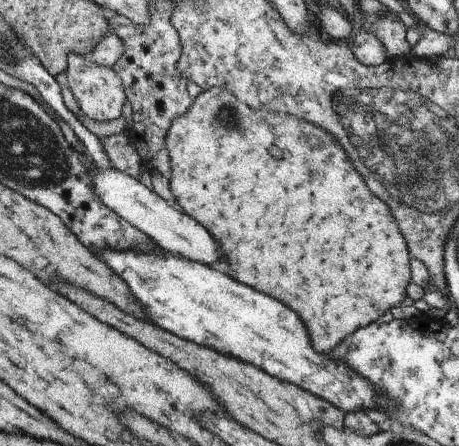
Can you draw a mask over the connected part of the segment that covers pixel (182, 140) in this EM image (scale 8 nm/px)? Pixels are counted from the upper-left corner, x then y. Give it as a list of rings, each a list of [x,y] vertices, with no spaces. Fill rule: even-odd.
[[[214,87],[214,88],[211,88],[211,89],[210,89],[210,90],[207,90],[207,91],[205,91],[205,92],[201,92],[201,93],[200,93],[200,94],[199,94],[199,96],[197,96],[197,98],[195,98],[195,101],[194,101],[194,102],[193,102],[193,103],[192,103],[192,106],[191,106],[191,107],[190,107],[190,108],[189,108],[189,111],[188,111],[188,112],[187,112],[187,113],[186,113],[186,114],[183,114],[183,115],[180,115],[180,116],[177,116],[177,117],[176,117],[176,118],[175,118],[175,119],[173,119],[173,123],[172,123],[172,124],[171,124],[171,127],[170,127],[170,128],[169,128],[169,131],[168,131],[168,134],[167,134],[167,137],[166,137],[166,138],[165,138],[165,142],[166,142],[166,148],[167,148],[167,150],[168,150],[168,154],[169,154],[169,159],[170,159],[170,168],[171,168],[171,177],[170,177],[170,179],[169,179],[169,186],[171,186],[171,192],[172,192],[172,193],[173,193],[173,195],[174,195],[174,196],[175,196],[175,199],[177,199],[177,203],[178,203],[178,204],[177,204],[177,207],[178,207],[178,208],[180,208],[180,209],[181,209],[181,210],[182,210],[182,211],[183,211],[183,212],[184,212],[184,213],[185,213],[185,214],[187,214],[187,215],[188,215],[188,216],[191,216],[191,218],[193,218],[193,220],[195,220],[195,221],[196,221],[196,222],[199,222],[199,224],[203,224],[203,226],[205,226],[205,228],[207,228],[207,230],[209,230],[209,232],[211,232],[211,234],[213,234],[213,236],[215,236],[215,240],[217,240],[217,242],[219,242],[219,244],[221,244],[221,250],[223,250],[223,264],[219,264],[219,263],[215,263],[215,264],[214,264],[214,265],[213,265],[213,266],[214,266],[214,269],[215,269],[215,270],[218,270],[218,271],[221,271],[221,272],[222,272],[222,273],[223,273],[223,274],[226,274],[226,275],[229,275],[229,276],[230,276],[230,277],[233,277],[233,278],[235,278],[235,280],[239,280],[239,282],[243,282],[243,284],[249,284],[249,286],[251,286],[251,288],[255,288],[255,290],[259,290],[259,292],[265,292],[265,294],[271,294],[271,296],[273,296],[273,298],[277,298],[277,300],[281,300],[281,302],[283,302],[283,304],[285,304],[285,306],[289,306],[289,308],[293,308],[293,310],[295,310],[295,312],[297,312],[297,314],[299,314],[299,316],[301,316],[301,320],[303,320],[303,322],[305,322],[305,326],[307,326],[307,330],[309,330],[309,334],[311,334],[311,344],[313,344],[313,346],[315,346],[315,350],[319,350],[319,352],[318,352],[318,353],[321,353],[321,352],[327,352],[327,350],[331,350],[331,348],[333,348],[333,346],[337,346],[337,344],[339,344],[339,342],[341,342],[341,340],[343,340],[343,338],[345,338],[345,336],[349,336],[349,334],[353,334],[353,332],[355,332],[355,330],[357,330],[357,328],[363,328],[363,326],[367,326],[367,324],[371,324],[371,322],[375,322],[375,320],[377,320],[377,318],[379,318],[379,316],[383,316],[383,314],[385,314],[385,312],[387,312],[387,310],[391,310],[391,309],[392,309],[392,308],[393,308],[393,307],[398,307],[398,306],[399,306],[399,305],[400,305],[400,304],[401,304],[401,302],[403,302],[403,300],[405,300],[405,297],[406,297],[406,296],[407,296],[407,293],[406,293],[406,288],[407,288],[407,285],[408,285],[408,284],[409,284],[409,283],[410,283],[410,282],[411,282],[411,281],[410,281],[410,280],[411,280],[411,269],[410,269],[410,268],[409,268],[409,260],[410,260],[410,253],[409,253],[409,250],[408,250],[408,247],[407,247],[407,244],[406,244],[406,240],[405,240],[405,238],[403,238],[403,236],[401,236],[401,232],[399,232],[399,228],[397,228],[397,226],[398,226],[398,223],[397,223],[397,222],[395,222],[395,218],[394,218],[394,217],[393,217],[393,216],[392,216],[392,213],[391,213],[391,210],[390,210],[390,209],[389,209],[389,206],[387,206],[387,204],[386,204],[386,203],[385,203],[385,202],[383,202],[383,201],[381,201],[381,200],[379,200],[379,198],[377,198],[377,196],[374,196],[374,195],[373,195],[373,194],[371,194],[371,192],[370,192],[370,190],[369,190],[369,188],[367,188],[367,184],[365,184],[365,180],[363,180],[363,178],[361,178],[361,174],[359,174],[359,172],[357,172],[357,170],[355,170],[355,166],[353,166],[353,162],[351,162],[351,160],[349,160],[349,158],[347,158],[347,152],[345,152],[345,150],[343,150],[343,146],[341,146],[341,144],[339,144],[339,142],[335,142],[335,138],[333,138],[333,136],[331,136],[331,134],[329,134],[329,132],[325,132],[325,130],[323,130],[323,128],[321,128],[321,126],[315,126],[315,124],[311,124],[311,122],[305,122],[305,120],[299,120],[299,118],[295,118],[295,116],[289,116],[289,114],[280,114],[280,113],[277,113],[277,112],[269,112],[269,111],[266,111],[266,110],[265,110],[265,112],[255,112],[255,110],[251,110],[251,108],[249,108],[249,106],[246,106],[246,105],[245,105],[245,104],[243,104],[243,102],[239,102],[239,100],[237,100],[237,98],[236,98],[236,97],[235,97],[235,96],[234,96],[234,95],[233,95],[233,94],[231,94],[231,92],[229,92],[229,90],[225,90],[225,89],[223,89],[223,88],[215,88],[215,87]],[[249,126],[253,126],[253,128],[251,128],[251,130],[253,130],[253,136],[251,136],[251,140],[253,140],[253,142],[251,142],[251,144],[241,144],[241,142],[243,142],[243,140],[249,140],[249,132],[247,132],[247,130],[249,130]],[[237,134],[239,134],[239,136],[241,136],[241,142],[239,142],[239,144],[237,144],[237,140],[229,140],[229,138],[237,138]]]

